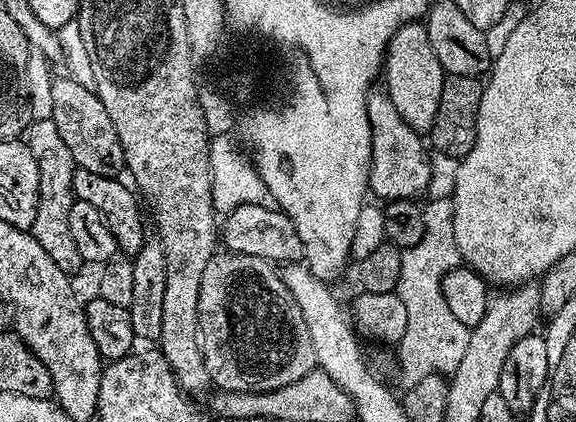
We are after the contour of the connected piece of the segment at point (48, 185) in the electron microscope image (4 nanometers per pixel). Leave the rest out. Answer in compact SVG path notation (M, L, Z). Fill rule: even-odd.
M32 120L28 125L25 140L29 151L33 151L33 159L37 159L39 168L39 202L37 215L33 219L30 232L45 247L45 255L57 263L57 267L74 271L81 265L77 243L73 243L73 234L69 232L69 211L77 200L73 191L73 175L77 168L73 155L69 155L69 147L65 147L65 139L61 139L61 131L57 131L57 123L53 120Z

